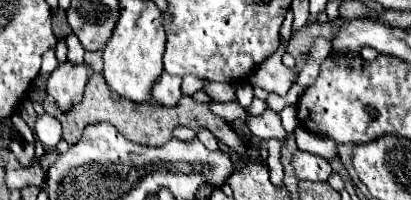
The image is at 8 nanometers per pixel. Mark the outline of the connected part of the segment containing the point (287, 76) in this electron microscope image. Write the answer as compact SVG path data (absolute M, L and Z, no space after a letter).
M280 44L278 50L270 58L266 58L260 66L256 66L256 70L252 70L252 74L248 76L248 82L256 84L268 92L276 92L280 96L286 96L286 92L296 84L294 76L298 76L300 70L306 66L308 54L298 56L294 68L286 68L282 64L282 57L285 53L286 48Z

